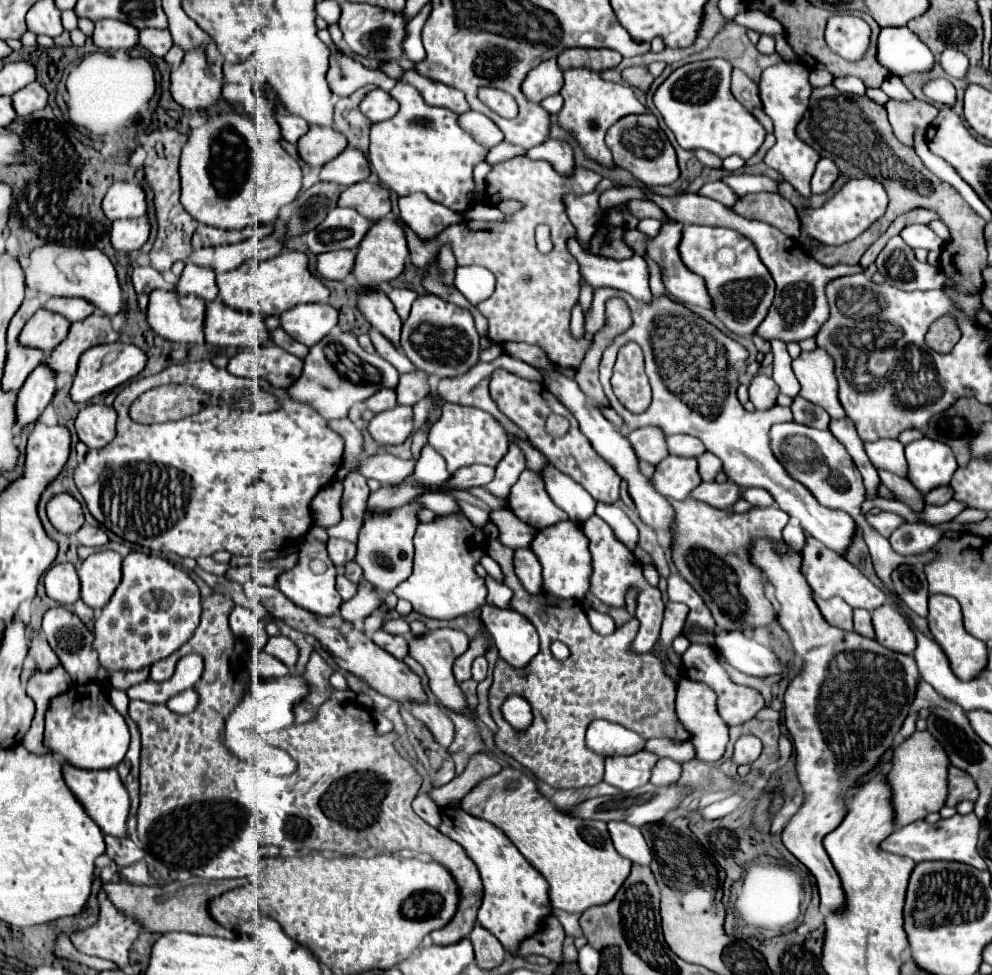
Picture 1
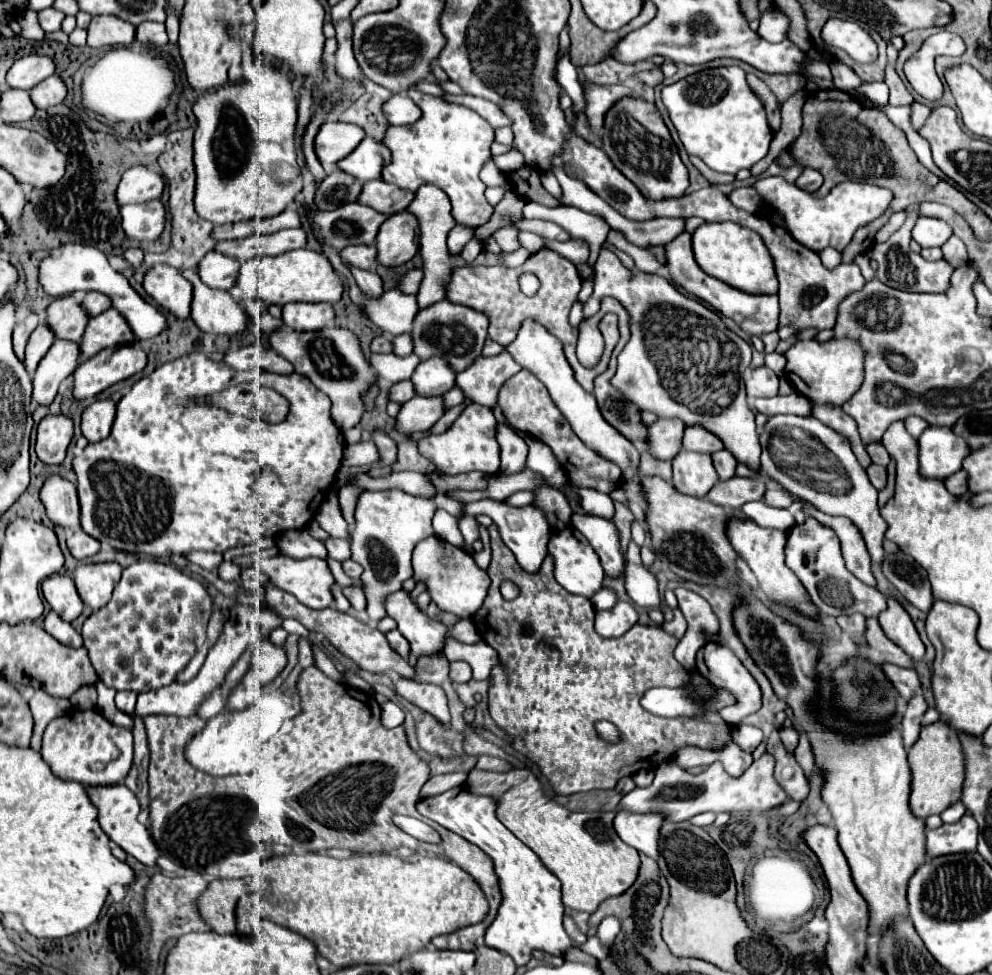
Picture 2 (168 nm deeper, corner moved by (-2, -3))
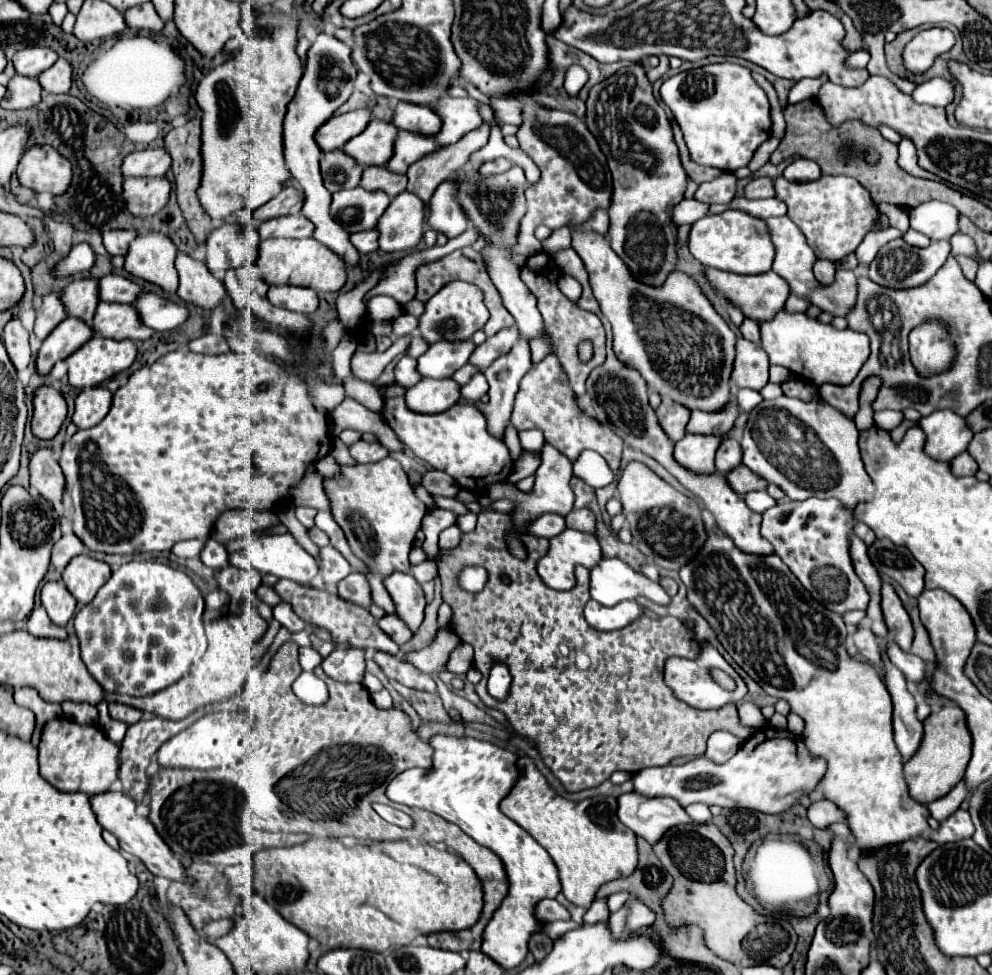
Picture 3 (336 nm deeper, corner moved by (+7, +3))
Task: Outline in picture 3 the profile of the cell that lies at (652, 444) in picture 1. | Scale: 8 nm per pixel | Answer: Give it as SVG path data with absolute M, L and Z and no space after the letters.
M666 398L656 408L656 416L658 416L658 422L660 422L662 430L668 434L668 438L672 442L678 442L680 438L686 436L686 424L690 420L690 410L688 408L678 406L670 398Z

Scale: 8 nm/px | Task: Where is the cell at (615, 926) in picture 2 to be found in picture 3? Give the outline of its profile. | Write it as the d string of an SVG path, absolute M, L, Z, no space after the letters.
M620 892L620 894L612 894L608 900L606 900L606 904L608 904L608 910L610 910L610 914L614 914L614 912L618 912L622 906L624 906L624 902L626 902L626 898L628 898L630 894L628 892Z

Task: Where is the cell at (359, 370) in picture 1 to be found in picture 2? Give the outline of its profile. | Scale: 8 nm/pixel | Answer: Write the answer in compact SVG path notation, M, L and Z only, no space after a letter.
M281 326L269 334L269 342L273 350L277 350L283 358L287 358L295 366L295 372L307 376L321 392L325 392L331 398L333 402L331 416L343 432L359 424L361 414L365 410L361 394L379 376L375 376L375 370L367 364L359 340L353 332L337 326L325 326L313 332L295 332L287 326Z

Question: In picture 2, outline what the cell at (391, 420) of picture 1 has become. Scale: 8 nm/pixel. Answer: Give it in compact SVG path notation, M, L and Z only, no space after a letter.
M413 396L401 406L397 430L409 436L411 432L427 432L445 414L443 396Z

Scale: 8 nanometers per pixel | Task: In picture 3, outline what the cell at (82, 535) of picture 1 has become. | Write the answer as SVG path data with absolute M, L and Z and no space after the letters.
M66 532L62 534L62 538L54 544L54 550L52 550L52 564L62 572L66 568L66 564L84 552L84 544L82 540L74 534L74 532Z

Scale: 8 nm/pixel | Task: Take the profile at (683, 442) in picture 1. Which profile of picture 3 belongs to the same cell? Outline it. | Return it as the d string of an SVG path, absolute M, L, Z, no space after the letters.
M728 404L726 410L720 410L716 414L694 410L690 414L690 422L688 422L686 430L690 434L702 434L702 436L726 436L734 426L736 416L738 416L738 412L736 412L734 404Z

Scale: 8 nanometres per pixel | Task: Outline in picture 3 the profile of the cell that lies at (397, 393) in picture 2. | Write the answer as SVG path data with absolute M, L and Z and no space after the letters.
M402 358L394 368L394 376L396 376L398 386L412 388L420 380L420 374L416 372L416 360L414 358Z

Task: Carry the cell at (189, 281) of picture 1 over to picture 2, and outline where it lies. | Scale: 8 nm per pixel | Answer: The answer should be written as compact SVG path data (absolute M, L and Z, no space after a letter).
M211 250L199 262L199 276L209 288L231 290L239 276L239 260Z

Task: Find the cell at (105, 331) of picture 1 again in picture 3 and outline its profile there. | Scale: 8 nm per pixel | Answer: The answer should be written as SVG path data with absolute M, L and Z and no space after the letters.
M100 302L92 326L96 336L114 336L114 340L148 340L154 334L154 330L140 322L132 304Z

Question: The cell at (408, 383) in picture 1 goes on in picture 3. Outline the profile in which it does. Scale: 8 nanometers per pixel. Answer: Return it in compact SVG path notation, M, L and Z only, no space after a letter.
M470 340L430 344L428 350L418 358L416 370L424 378L450 378L458 368L468 362L472 350L474 344Z

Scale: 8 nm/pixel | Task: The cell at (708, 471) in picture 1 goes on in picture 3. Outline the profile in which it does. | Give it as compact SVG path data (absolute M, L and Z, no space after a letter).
M724 438L716 450L716 470L720 474L728 474L742 460L740 444L734 438Z

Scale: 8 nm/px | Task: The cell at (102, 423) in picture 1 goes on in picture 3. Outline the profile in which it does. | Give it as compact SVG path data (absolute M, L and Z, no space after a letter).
M106 386L84 388L76 396L76 412L72 416L72 422L82 430L94 428L108 414L110 404L112 404L112 392Z

